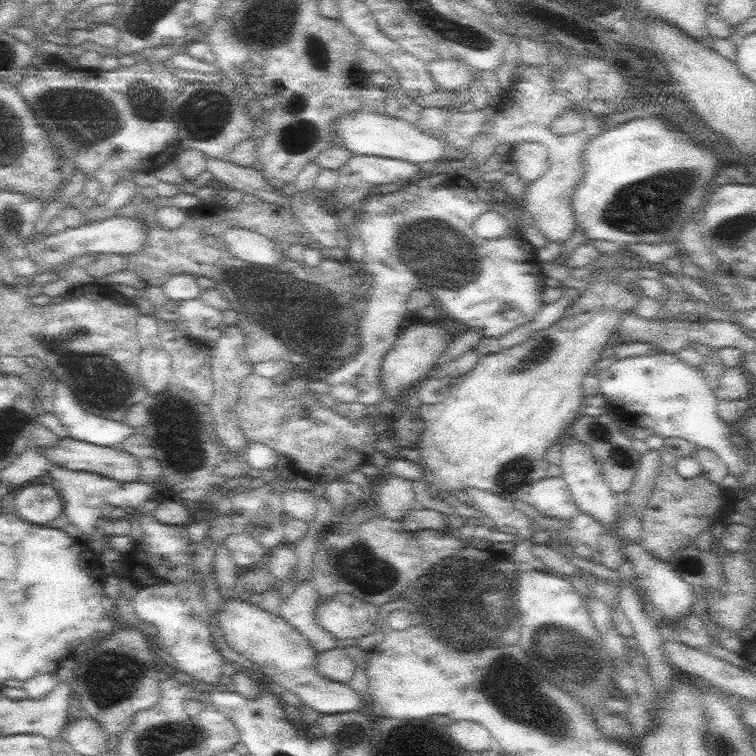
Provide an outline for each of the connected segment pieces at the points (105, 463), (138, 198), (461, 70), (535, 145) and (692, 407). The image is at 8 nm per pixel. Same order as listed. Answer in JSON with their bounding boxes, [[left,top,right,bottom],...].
[[41,437,140,482],[88,187,365,368],[429,58,473,92],[510,142,548,186],[596,354,749,481]]

